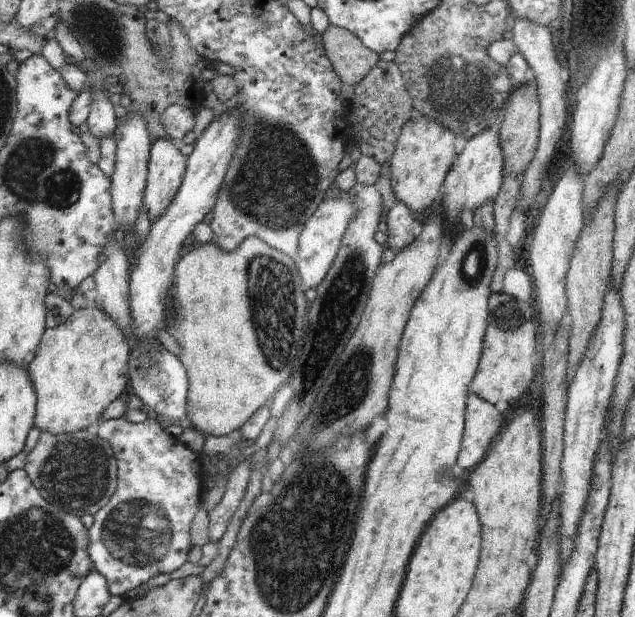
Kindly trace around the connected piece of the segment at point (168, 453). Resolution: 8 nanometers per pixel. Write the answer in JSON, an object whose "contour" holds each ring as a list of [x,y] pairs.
{"contour":[[[124,416],[102,420],[88,429],[91,434],[106,440],[117,461],[117,488],[114,495],[93,515],[94,522],[89,529],[88,553],[94,570],[107,581],[109,592],[118,597],[144,585],[154,575],[172,573],[188,562],[188,552],[193,547],[190,540],[190,523],[198,513],[205,489],[205,474],[201,455],[182,444],[178,437],[168,434],[154,418],[134,424]]]}

